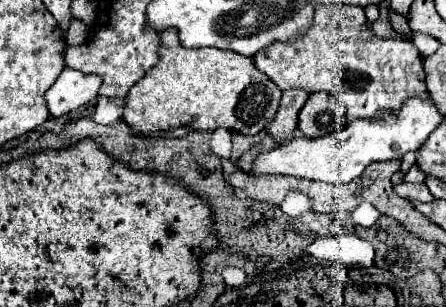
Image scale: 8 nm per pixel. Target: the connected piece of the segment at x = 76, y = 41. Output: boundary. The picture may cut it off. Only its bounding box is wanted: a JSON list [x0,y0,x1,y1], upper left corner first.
[66,20,88,46]

